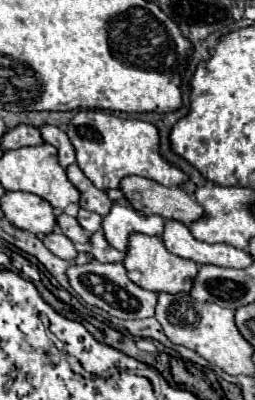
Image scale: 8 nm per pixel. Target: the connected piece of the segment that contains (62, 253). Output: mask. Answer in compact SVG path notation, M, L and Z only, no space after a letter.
M56 231L48 233L48 235L44 235L42 243L60 259L72 261L78 255L78 251L74 251L74 243L70 243L70 239L66 239L66 235L62 235L62 233L56 233Z

